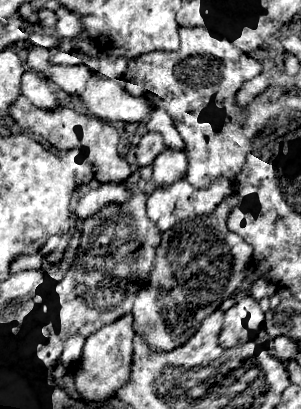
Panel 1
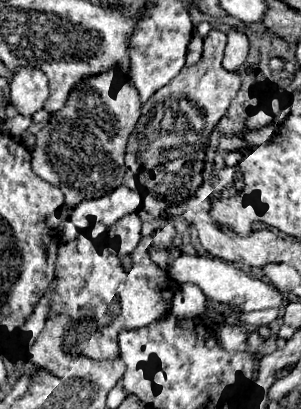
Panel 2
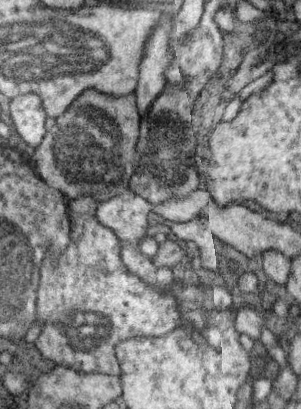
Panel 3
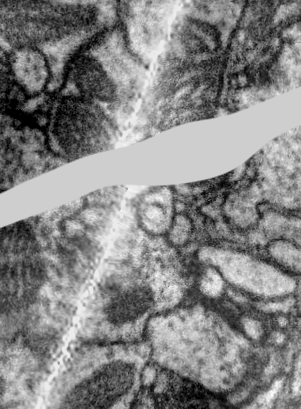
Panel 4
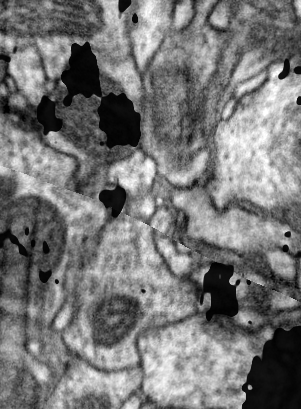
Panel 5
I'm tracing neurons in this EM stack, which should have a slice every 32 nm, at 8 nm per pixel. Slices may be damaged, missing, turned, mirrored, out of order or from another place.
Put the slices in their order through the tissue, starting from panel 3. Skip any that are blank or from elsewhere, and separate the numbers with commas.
3, 5, 1, 2, 4

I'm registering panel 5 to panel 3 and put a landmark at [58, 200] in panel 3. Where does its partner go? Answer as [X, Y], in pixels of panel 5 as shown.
[66, 164]

